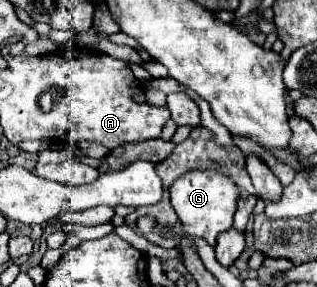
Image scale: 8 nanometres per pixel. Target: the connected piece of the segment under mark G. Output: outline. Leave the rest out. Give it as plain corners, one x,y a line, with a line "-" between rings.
191,170
173,182
169,192
171,192
171,204
183,224
185,234
193,238
203,238
209,246
215,246
217,236
223,230
231,228
233,214
237,210
239,186
225,174
213,170

